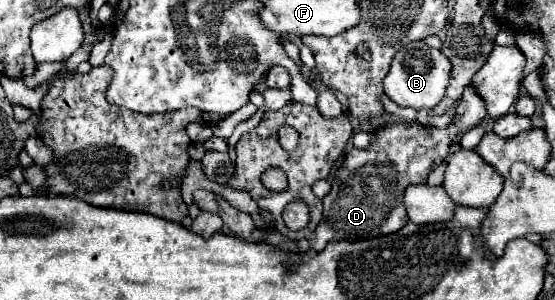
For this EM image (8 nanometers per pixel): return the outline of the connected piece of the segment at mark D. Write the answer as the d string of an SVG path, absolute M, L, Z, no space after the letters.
M468 86L454 112L454 122L444 130L428 130L416 120L392 122L376 128L376 140L368 148L352 148L350 152L346 152L342 168L336 170L336 176L332 180L332 190L324 198L324 218L316 226L314 234L304 240L288 240L278 232L264 232L266 242L280 250L306 252L310 248L322 250L328 242L362 240L398 232L408 222L406 208L402 202L404 190L410 184L424 184L426 176L448 156L452 140L458 134L464 134L470 128L478 126L484 116L484 100L472 90L472 86Z

